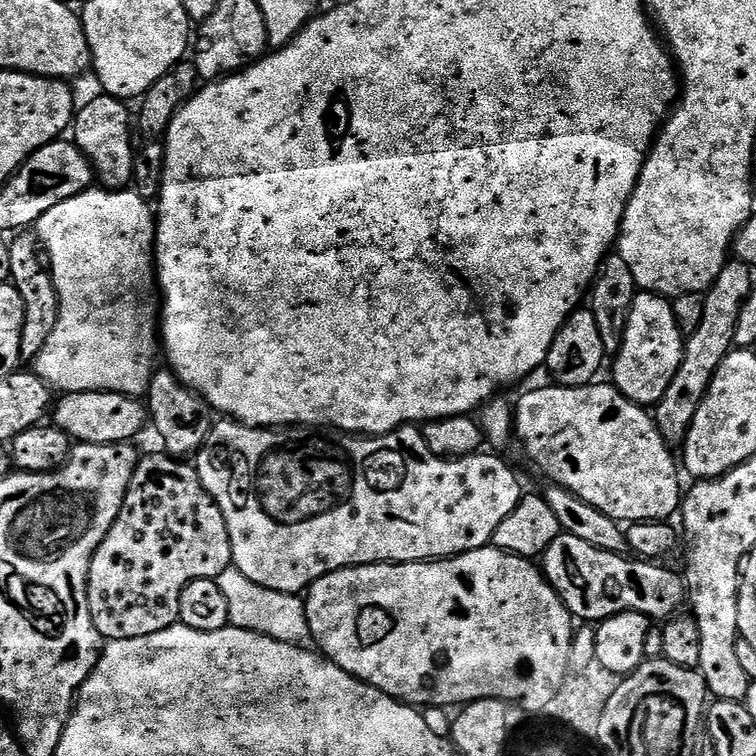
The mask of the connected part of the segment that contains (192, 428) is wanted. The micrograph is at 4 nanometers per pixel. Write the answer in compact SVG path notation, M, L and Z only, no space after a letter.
M171 370L157 371L153 375L146 393L146 407L151 427L156 427L160 440L164 443L163 451L173 458L192 458L206 442L214 423L214 409L209 406L198 392L193 392L178 379Z

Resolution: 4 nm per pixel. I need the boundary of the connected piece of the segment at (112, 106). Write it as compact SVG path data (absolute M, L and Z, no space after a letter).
M99 95L75 109L70 132L80 153L92 163L99 187L105 190L124 190L133 183L132 171L136 161L132 132L128 129L128 112L124 109L127 107L125 101L118 100L115 96Z

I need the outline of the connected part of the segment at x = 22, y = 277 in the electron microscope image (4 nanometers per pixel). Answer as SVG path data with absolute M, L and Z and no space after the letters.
M24 230L11 237L10 250L11 284L18 290L24 307L24 321L22 322L21 357L25 361L35 361L37 354L46 346L46 338L54 334L54 326L58 322L58 294L54 290L51 271L42 263L42 252L38 241L31 231Z

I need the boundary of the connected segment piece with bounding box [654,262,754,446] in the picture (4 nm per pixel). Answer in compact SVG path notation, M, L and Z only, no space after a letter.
M729 262L704 296L702 326L698 326L698 330L694 330L694 334L687 337L682 362L666 394L662 394L662 398L654 406L656 429L669 445L676 446L683 441L690 428L690 422L694 420L694 414L698 414L698 406L702 406L702 398L718 366L728 357L728 353L733 351L734 326L738 326L738 314L742 314L746 298L754 291L751 275L753 276L753 273L748 265Z

